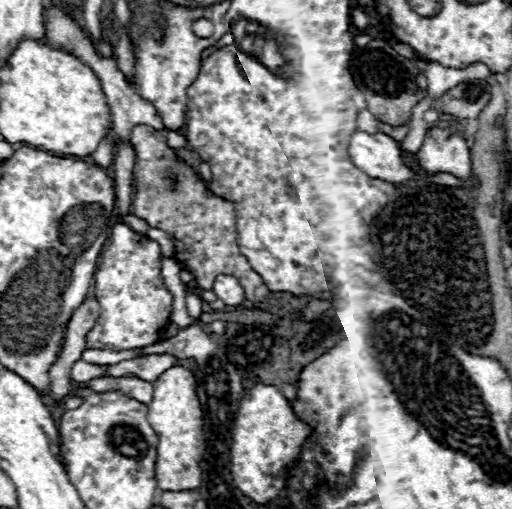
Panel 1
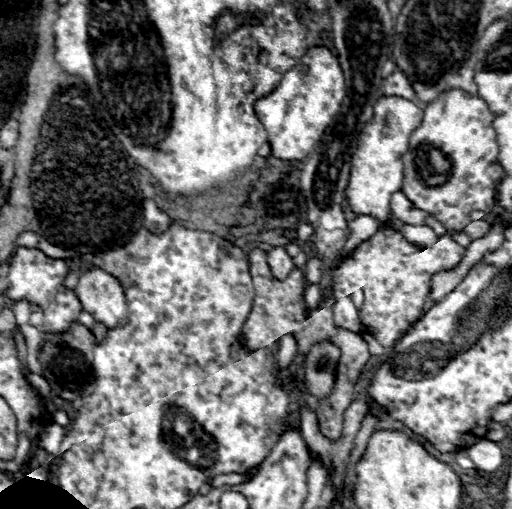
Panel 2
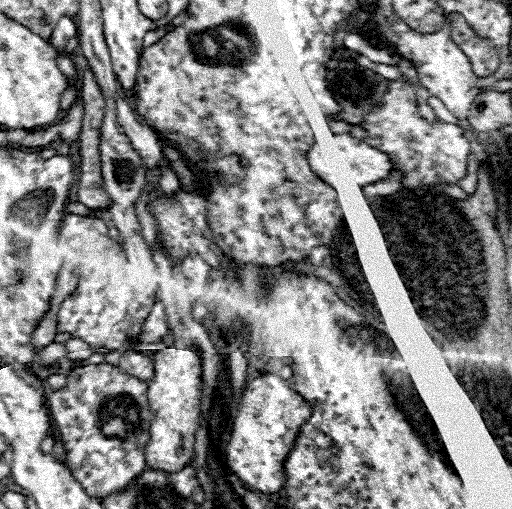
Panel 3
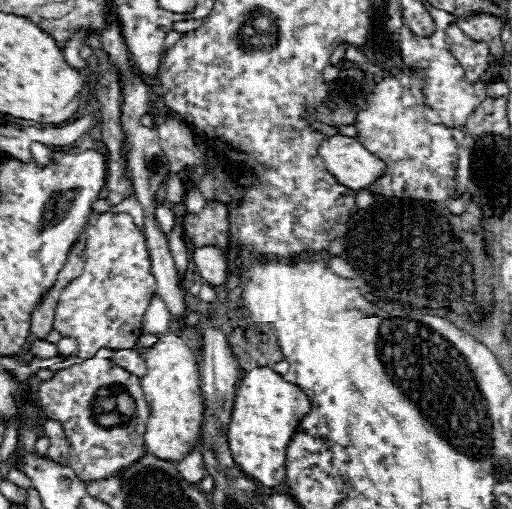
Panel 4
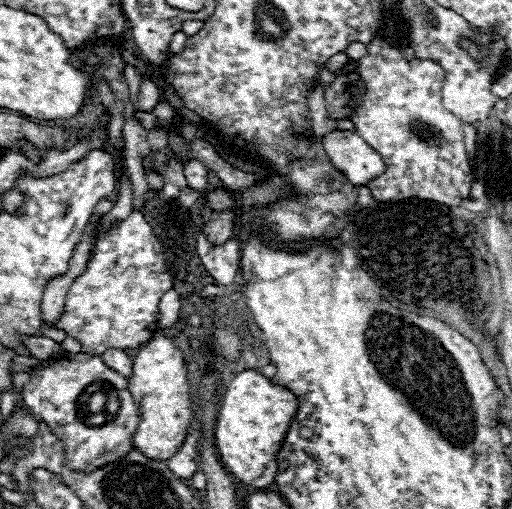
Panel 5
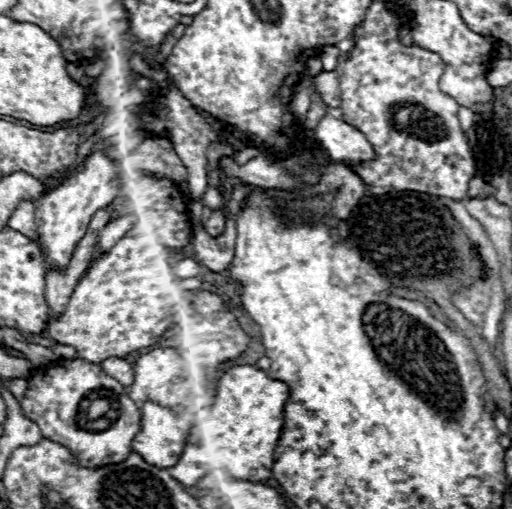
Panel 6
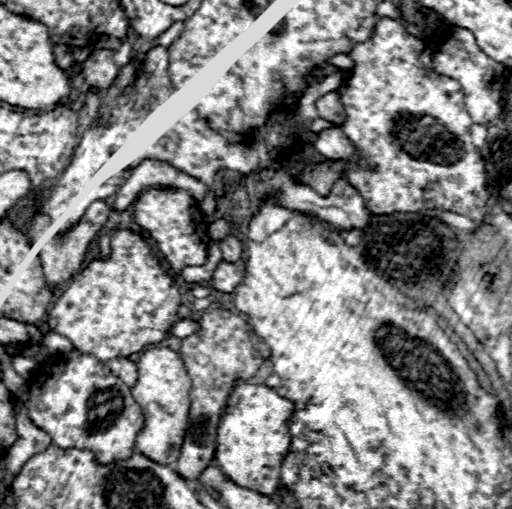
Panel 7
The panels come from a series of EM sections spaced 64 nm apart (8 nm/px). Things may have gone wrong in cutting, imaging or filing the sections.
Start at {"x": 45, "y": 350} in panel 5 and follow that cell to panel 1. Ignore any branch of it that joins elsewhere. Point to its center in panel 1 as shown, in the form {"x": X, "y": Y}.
{"x": 82, "y": 372}

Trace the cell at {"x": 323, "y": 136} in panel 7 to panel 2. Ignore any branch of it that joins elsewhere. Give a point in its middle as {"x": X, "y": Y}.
{"x": 99, "y": 291}

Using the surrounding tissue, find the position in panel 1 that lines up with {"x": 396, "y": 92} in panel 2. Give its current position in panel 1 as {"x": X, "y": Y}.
{"x": 182, "y": 491}

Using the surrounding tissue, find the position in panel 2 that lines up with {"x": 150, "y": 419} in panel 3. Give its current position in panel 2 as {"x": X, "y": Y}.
{"x": 408, "y": 157}

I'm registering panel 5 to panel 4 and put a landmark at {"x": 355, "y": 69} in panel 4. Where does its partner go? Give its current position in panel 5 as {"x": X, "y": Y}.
{"x": 365, "y": 68}

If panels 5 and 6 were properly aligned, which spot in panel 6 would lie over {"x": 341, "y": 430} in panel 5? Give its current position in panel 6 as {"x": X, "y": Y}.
{"x": 338, "y": 421}

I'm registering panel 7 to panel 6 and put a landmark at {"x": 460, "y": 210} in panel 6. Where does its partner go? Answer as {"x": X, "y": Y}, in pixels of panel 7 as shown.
{"x": 471, "y": 228}

